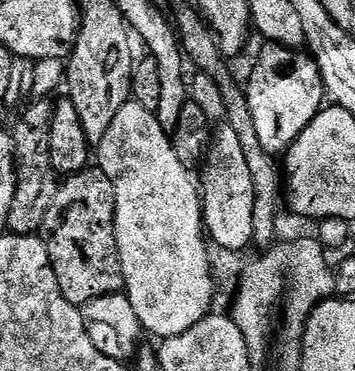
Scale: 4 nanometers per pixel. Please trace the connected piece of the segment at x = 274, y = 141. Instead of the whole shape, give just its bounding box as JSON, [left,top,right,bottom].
[244,47,324,155]

